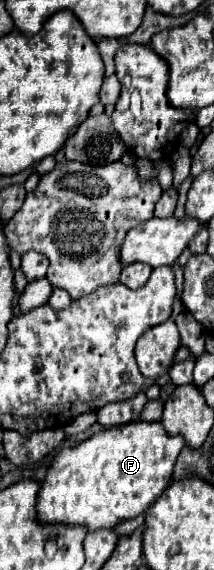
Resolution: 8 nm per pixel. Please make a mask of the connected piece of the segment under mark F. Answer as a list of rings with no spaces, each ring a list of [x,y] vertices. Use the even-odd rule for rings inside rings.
[[[132,422],[122,428],[108,428],[100,434],[80,442],[74,448],[62,448],[52,466],[46,472],[46,478],[38,492],[38,522],[40,524],[64,524],[64,526],[82,526],[88,532],[100,528],[114,528],[124,520],[132,520],[144,512],[170,484],[172,468],[180,450],[184,448],[182,436],[168,436],[160,422]]]

